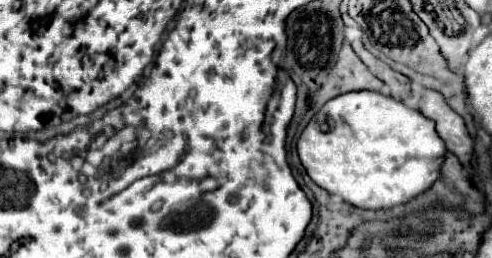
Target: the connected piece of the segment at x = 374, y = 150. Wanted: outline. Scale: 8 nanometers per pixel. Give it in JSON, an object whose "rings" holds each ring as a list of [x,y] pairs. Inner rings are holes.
{"rings":[[[378,91],[344,93],[328,101],[306,125],[296,147],[316,185],[360,209],[402,205],[432,189],[446,155],[434,121]]]}

